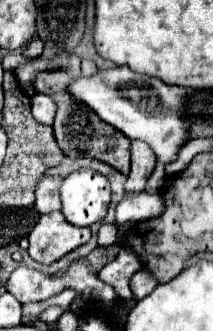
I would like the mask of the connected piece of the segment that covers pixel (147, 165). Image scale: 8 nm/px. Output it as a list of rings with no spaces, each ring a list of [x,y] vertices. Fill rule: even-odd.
[[[132,141],[132,171],[124,185],[126,191],[142,191],[146,179],[156,167],[156,155],[152,149],[142,141]]]

